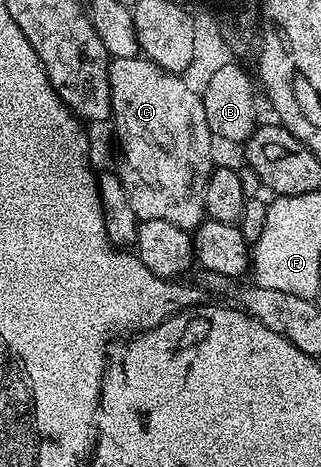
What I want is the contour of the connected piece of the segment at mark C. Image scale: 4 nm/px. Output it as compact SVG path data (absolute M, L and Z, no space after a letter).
M145 56L115 58L109 63L109 101L113 104L111 122L117 125L115 138L125 138L125 149L119 152L119 175L131 208L140 221L167 220L179 229L192 232L207 218L205 189L209 175L215 169L215 137L207 126L202 95L193 91L183 79Z

